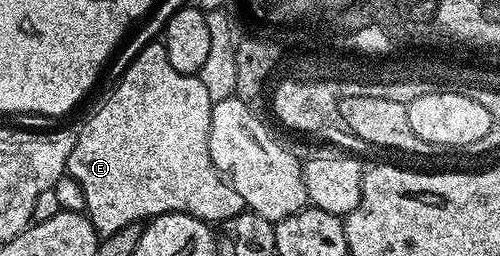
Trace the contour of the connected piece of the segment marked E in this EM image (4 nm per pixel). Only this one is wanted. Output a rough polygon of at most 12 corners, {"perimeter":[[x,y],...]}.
{"perimeter":[[155,39],[77,130],[99,238],[165,213],[225,223],[208,87]]}

